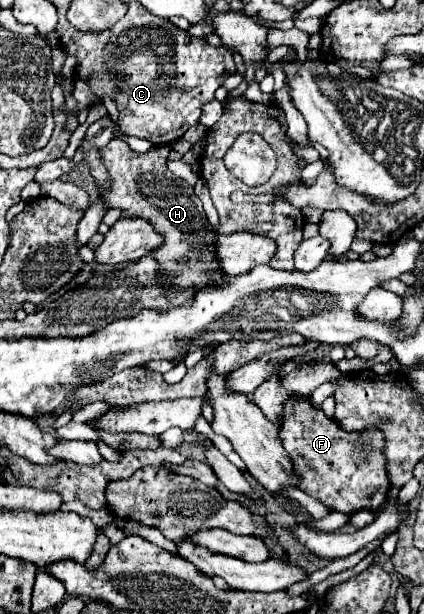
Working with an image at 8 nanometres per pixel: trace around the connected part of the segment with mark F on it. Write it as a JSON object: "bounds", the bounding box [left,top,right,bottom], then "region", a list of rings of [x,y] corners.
{"bounds":[281,398,391,514],"region":[[[291,398],[285,404],[281,440],[283,448],[297,464],[297,472],[301,472],[301,490],[321,500],[327,508],[353,514],[359,508],[377,508],[387,500],[391,484],[381,452],[381,432],[345,432],[335,420],[327,418],[323,410],[315,410],[309,398]]]}

